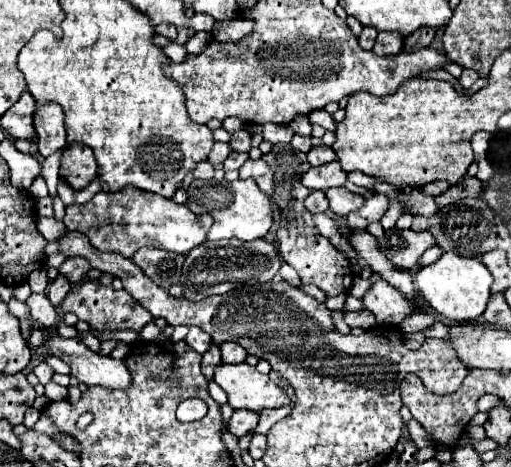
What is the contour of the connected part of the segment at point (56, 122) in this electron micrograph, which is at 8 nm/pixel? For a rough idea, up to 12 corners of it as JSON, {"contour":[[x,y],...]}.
{"contour":[[39,104],[33,126],[39,154],[67,146],[63,108]]}

